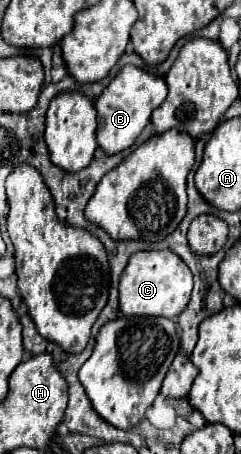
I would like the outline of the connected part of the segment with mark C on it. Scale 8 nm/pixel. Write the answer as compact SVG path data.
M139 251L129 257L129 263L119 283L119 309L125 317L149 315L177 319L189 303L193 289L193 275L185 261L173 251Z

